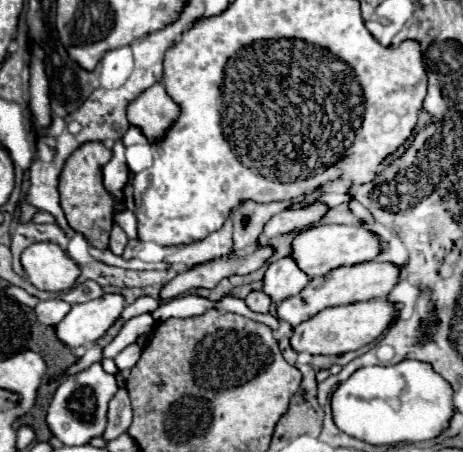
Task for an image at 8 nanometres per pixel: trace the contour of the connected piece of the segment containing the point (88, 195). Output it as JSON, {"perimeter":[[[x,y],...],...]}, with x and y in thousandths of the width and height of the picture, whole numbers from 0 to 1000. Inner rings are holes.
{"perimeter":[[[190,314],[177,319],[143,358],[134,385],[130,385],[130,451],[143,469],[143,482],[151,500],[168,513],[177,513],[190,535],[207,549],[233,549],[238,540],[238,509],[246,487],[246,442],[229,425],[220,407],[220,372],[242,350],[242,332],[229,327],[220,314]]]}

